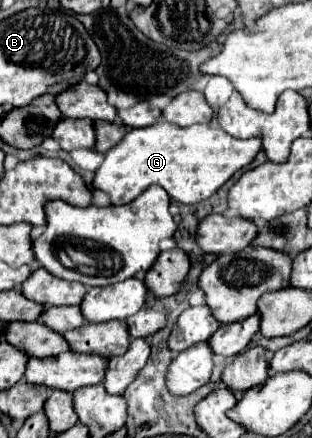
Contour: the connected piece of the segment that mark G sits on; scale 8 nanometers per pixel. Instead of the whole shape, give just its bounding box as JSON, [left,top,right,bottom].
[93,121,261,205]

